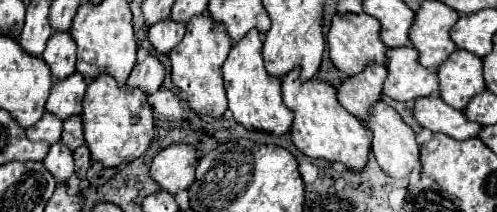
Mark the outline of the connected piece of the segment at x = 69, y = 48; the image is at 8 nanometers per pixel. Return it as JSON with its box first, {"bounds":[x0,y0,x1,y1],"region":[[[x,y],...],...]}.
{"bounds":[41,31,75,79],"region":[[[57,31],[51,35],[41,59],[49,65],[55,79],[67,79],[75,73],[75,47],[69,33]]]}

